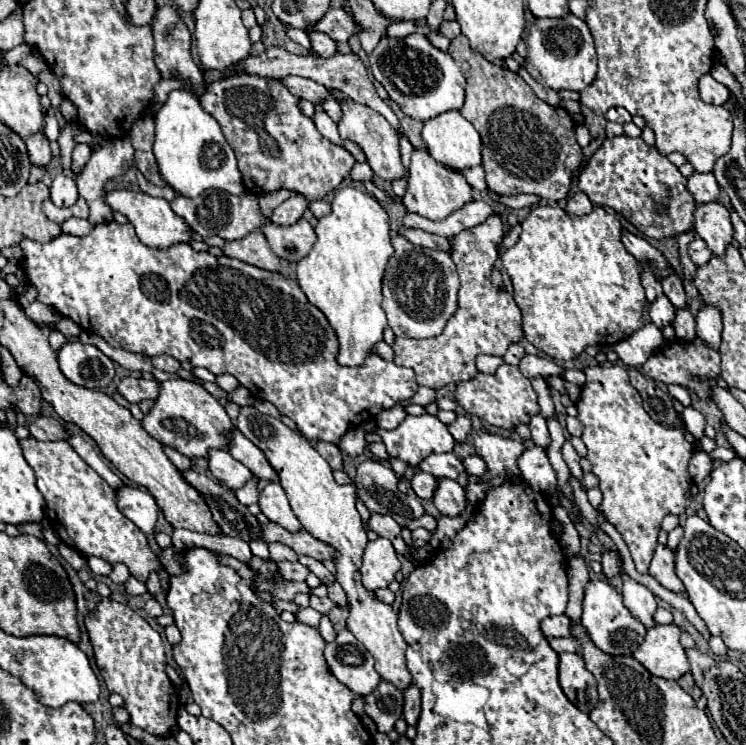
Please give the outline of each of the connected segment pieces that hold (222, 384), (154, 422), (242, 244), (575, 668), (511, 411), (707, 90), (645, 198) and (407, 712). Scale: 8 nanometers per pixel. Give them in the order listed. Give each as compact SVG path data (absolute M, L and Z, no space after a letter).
M218 375L216 377L216 385L222 389L222 391L226 391L226 393L232 393L236 387L238 387L238 379L236 377L232 377L232 375Z
M168 379L160 383L158 399L152 411L142 421L142 427L158 441L174 447L186 457L208 457L208 449L226 449L226 439L222 431L232 429L228 413L224 407L198 383L186 379Z
M254 231L238 241L228 241L222 247L222 251L224 255L250 263L254 267L268 269L268 271L280 271L280 259L276 253L272 253L266 237L260 231Z
M560 653L560 687L564 695L584 713L590 713L598 703L596 679L584 667L584 661L578 653Z
M508 363L500 365L494 375L478 373L476 379L458 383L456 401L466 409L468 415L478 415L486 419L490 425L504 429L514 429L518 423L528 423L530 417L536 411L540 411L530 379L526 379L516 365L508 365Z
M704 73L700 77L698 89L700 89L700 97L712 105L724 105L730 97L730 91L722 83L718 83L710 73Z
M620 135L606 139L580 173L578 189L586 193L594 205L612 207L616 213L624 215L644 237L664 239L692 229L696 203L686 189L686 179L666 155L646 145L642 137L632 139Z
M410 683L404 691L404 719L408 725L416 725L420 717L420 689L416 683Z

